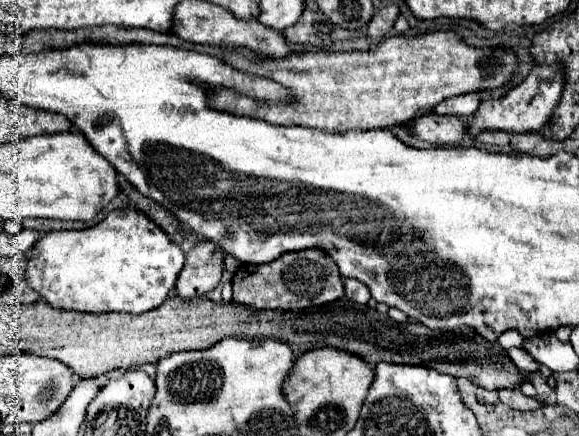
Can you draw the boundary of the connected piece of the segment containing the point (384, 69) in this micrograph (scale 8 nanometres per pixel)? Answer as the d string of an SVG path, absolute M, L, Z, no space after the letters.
M433 32L423 36L391 36L377 44L369 52L303 52L293 54L289 58L281 60L253 60L253 56L245 50L235 52L223 52L219 48L209 48L201 44L191 42L179 42L179 46L189 50L199 50L213 54L227 64L233 64L233 68L249 74L259 74L263 78L275 80L289 88L291 92L291 104L289 106L271 106L265 102L249 100L243 96L237 96L229 90L213 90L211 104L217 110L225 110L239 116L249 116L257 120L265 120L269 124L277 126L303 126L303 128L321 128L331 132L347 132L347 130L375 130L375 128L393 128L403 126L421 116L423 112L435 110L435 106L447 98L469 94L469 92L487 92L495 88L503 88L507 82L513 80L519 68L519 58L509 48L473 48L465 44L455 32Z

